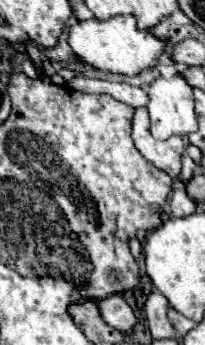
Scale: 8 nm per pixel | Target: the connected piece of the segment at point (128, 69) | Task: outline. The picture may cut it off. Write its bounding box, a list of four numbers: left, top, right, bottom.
[70,16,166,76]

